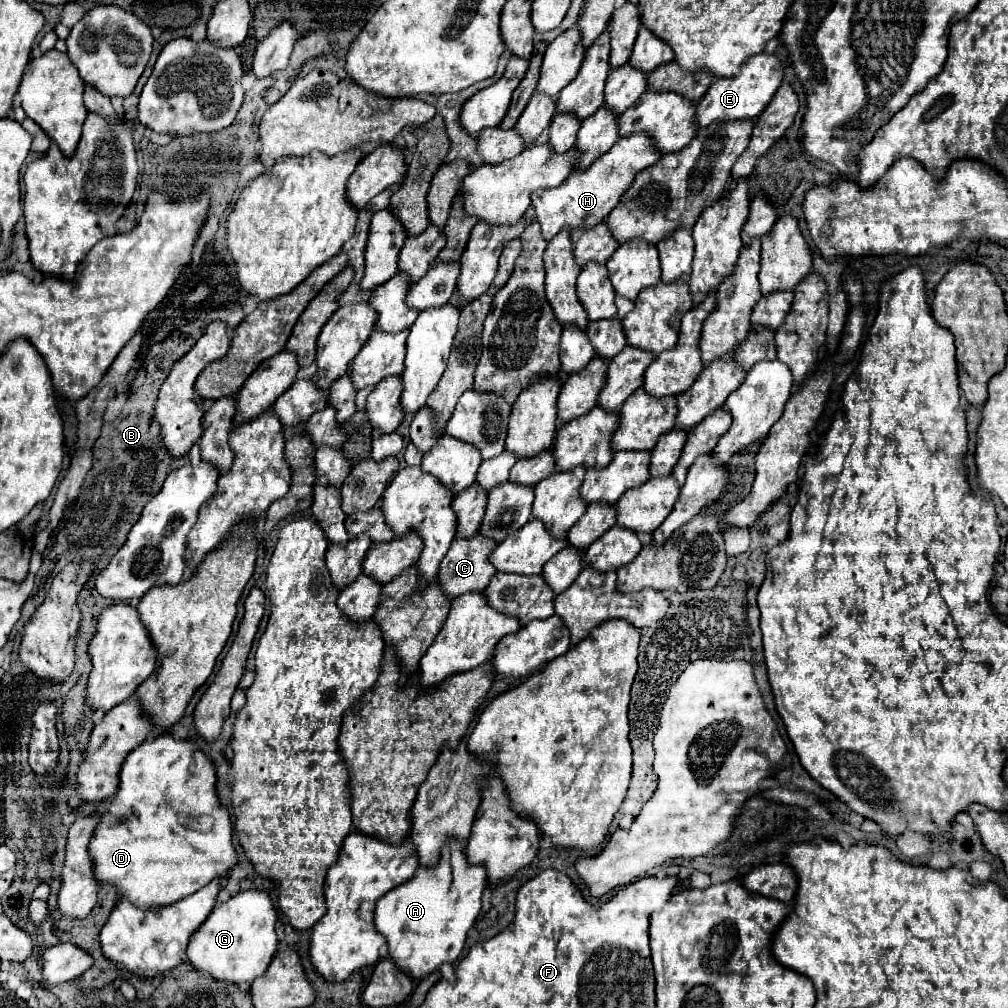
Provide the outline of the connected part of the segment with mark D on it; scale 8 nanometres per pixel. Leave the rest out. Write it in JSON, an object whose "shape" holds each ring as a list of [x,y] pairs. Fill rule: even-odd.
{"shape":[[[172,732],[156,734],[136,746],[122,766],[118,792],[92,836],[90,854],[96,880],[116,886],[120,896],[144,908],[174,904],[194,894],[216,876],[228,874],[238,862],[238,856],[232,846],[230,814],[216,794],[216,766],[212,758],[194,744],[176,740]],[[180,816],[186,816],[188,824],[182,824]]]}

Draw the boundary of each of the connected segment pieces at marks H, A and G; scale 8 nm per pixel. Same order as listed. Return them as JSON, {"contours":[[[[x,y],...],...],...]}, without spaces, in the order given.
{"contours":[[[[630,134],[628,138],[620,138],[608,154],[596,158],[588,170],[580,170],[580,174],[570,174],[560,186],[552,190],[536,190],[532,194],[532,204],[536,210],[536,218],[542,226],[542,234],[546,240],[556,236],[564,226],[592,228],[602,222],[608,212],[620,202],[624,190],[632,184],[632,178],[648,166],[654,166],[660,160],[660,154],[652,150],[652,138],[648,134]]],[[[450,840],[440,850],[440,862],[428,870],[418,866],[410,880],[386,892],[376,902],[376,928],[388,940],[394,964],[412,978],[424,978],[444,962],[454,962],[464,948],[468,930],[476,924],[482,894],[488,886],[486,868],[466,860],[466,846]]],[[[244,890],[224,904],[216,904],[208,920],[192,936],[188,946],[190,964],[224,982],[252,982],[262,976],[276,954],[278,914],[266,890]]]]}

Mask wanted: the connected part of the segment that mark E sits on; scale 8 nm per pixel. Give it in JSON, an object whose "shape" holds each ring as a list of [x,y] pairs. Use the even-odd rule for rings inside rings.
{"shape":[[[760,52],[752,58],[748,58],[736,76],[716,78],[714,84],[708,88],[706,96],[696,106],[698,126],[706,128],[708,124],[712,124],[716,120],[744,120],[744,118],[760,116],[762,110],[772,100],[772,96],[776,94],[778,86],[782,84],[782,78],[784,78],[784,66],[776,54]]]}

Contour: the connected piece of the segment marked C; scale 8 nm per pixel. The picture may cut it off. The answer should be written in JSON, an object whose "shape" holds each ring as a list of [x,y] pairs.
{"shape":[[[480,532],[472,538],[454,538],[448,554],[440,562],[440,586],[450,596],[456,598],[466,592],[484,590],[490,582],[490,578],[496,574],[496,568],[488,562],[488,554],[496,548],[496,542],[490,538],[480,538]]]}

